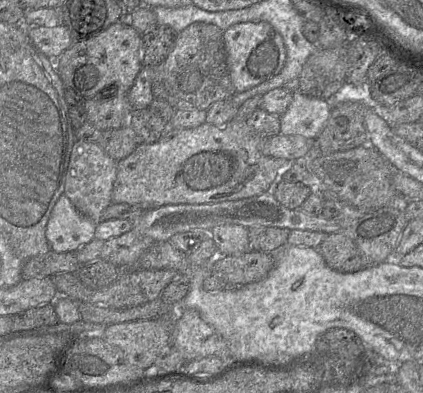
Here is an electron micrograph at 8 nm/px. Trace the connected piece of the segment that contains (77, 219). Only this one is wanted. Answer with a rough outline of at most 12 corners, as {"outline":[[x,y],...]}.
{"outline":[[63,194],[46,226],[50,250],[75,253],[96,224]]}

